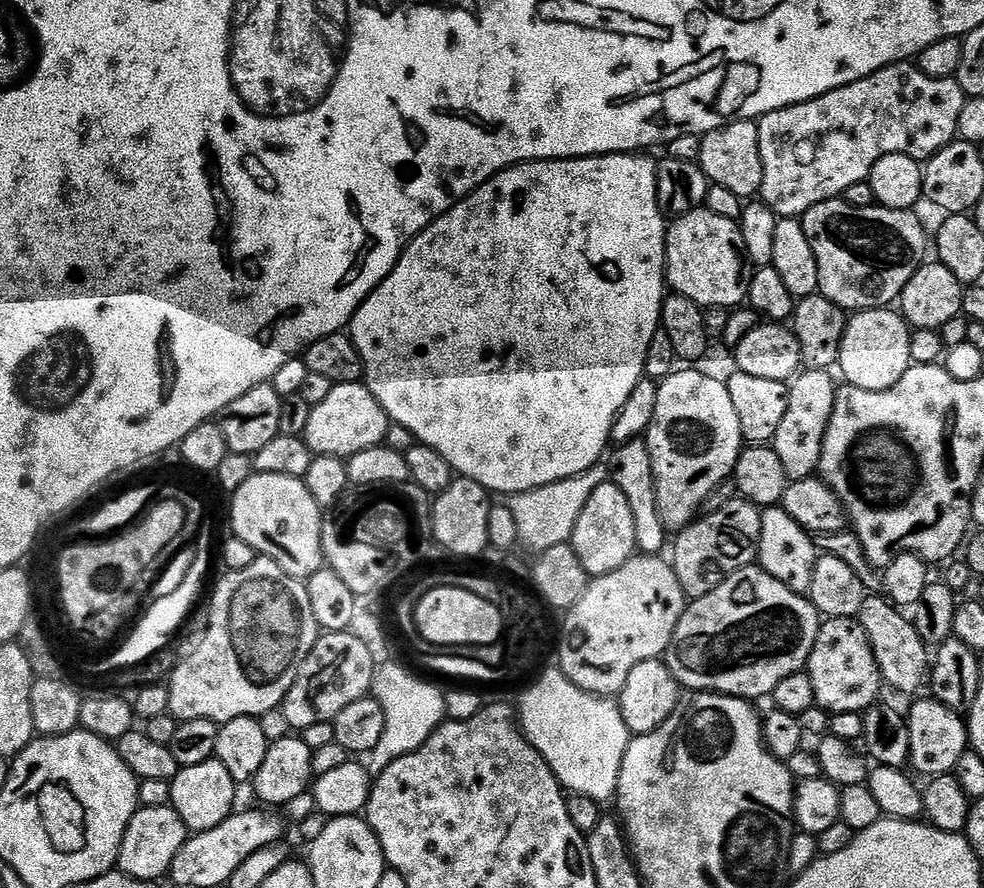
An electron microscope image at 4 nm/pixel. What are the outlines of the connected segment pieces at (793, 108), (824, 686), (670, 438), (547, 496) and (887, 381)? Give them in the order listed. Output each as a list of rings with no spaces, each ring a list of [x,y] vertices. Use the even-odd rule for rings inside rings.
[[[901,62],[898,64],[888,64],[882,70],[875,72],[873,76],[867,76],[853,84],[836,88],[824,96],[807,100],[801,104],[791,104],[791,106],[782,110],[774,110],[770,114],[760,117],[758,121],[760,125],[762,168],[764,170],[764,184],[760,187],[760,196],[762,197],[763,203],[767,204],[770,211],[775,212],[777,217],[800,218],[803,217],[806,210],[810,210],[827,200],[843,197],[850,186],[867,181],[868,175],[872,172],[872,167],[878,162],[878,158],[882,158],[886,154],[906,154],[907,156],[913,156],[921,162],[927,162],[937,152],[941,152],[947,144],[951,144],[957,139],[960,130],[960,115],[962,114],[965,103],[965,94],[955,78],[951,80],[930,78],[915,63]]]
[[[838,618],[837,620],[825,619],[820,626],[820,633],[816,639],[816,645],[812,651],[812,657],[808,659],[806,673],[812,679],[816,704],[831,714],[837,712],[857,712],[863,714],[877,703],[882,689],[880,679],[880,667],[874,658],[874,650],[870,646],[870,638],[866,630],[860,625],[859,619]]]
[[[677,370],[665,380],[659,381],[658,406],[654,410],[652,425],[648,427],[646,439],[652,473],[656,479],[656,501],[660,517],[669,533],[679,534],[689,527],[696,511],[708,503],[715,488],[719,488],[735,473],[736,463],[746,447],[742,434],[742,422],[738,422],[738,410],[730,398],[730,390],[723,379],[715,380],[704,372],[683,372]]]
[[[597,466],[569,480],[554,482],[550,486],[542,486],[529,492],[509,495],[506,507],[510,510],[510,514],[514,514],[514,522],[518,526],[520,535],[519,543],[533,548],[533,553],[536,554],[550,550],[559,544],[569,543],[586,502],[590,502],[590,496],[594,494],[594,490],[598,490],[598,486],[605,483],[609,476],[607,467]]]
[[[867,308],[865,312],[857,312],[849,319],[848,329],[844,331],[842,346],[840,347],[840,359],[838,368],[844,371],[844,376],[849,385],[861,388],[867,392],[881,392],[890,390],[906,374],[906,370],[912,367],[912,355],[910,354],[910,342],[913,329],[899,311],[888,308]]]

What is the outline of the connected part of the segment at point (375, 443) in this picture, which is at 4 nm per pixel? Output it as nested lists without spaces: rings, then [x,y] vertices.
[[[363,383],[337,384],[326,402],[315,405],[302,439],[316,456],[347,458],[362,450],[379,448],[388,439],[390,421],[386,410]]]

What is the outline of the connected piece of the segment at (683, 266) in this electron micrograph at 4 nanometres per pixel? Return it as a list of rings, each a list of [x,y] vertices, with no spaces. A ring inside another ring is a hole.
[[[702,207],[688,212],[669,227],[666,280],[675,295],[690,298],[705,310],[735,310],[748,295],[744,267],[749,267],[750,261],[744,250],[744,236],[735,219],[708,211]]]

